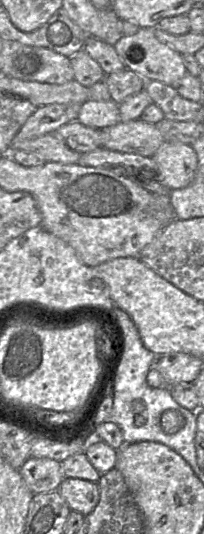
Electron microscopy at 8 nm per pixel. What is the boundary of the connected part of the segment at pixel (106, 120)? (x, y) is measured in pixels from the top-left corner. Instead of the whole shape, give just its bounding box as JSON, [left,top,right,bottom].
[77,99,120,129]

